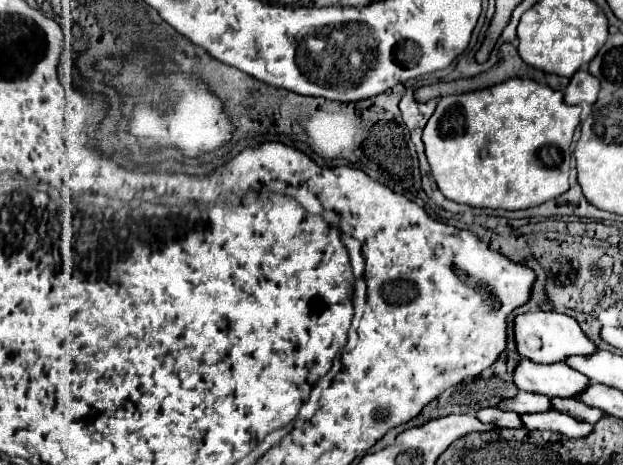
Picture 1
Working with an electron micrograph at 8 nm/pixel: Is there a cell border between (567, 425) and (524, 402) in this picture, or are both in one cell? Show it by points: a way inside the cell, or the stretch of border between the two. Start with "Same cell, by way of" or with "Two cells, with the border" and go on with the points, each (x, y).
Two cells, with the border (520, 416), (523, 413), (527, 414), (549, 412), (552, 408)

